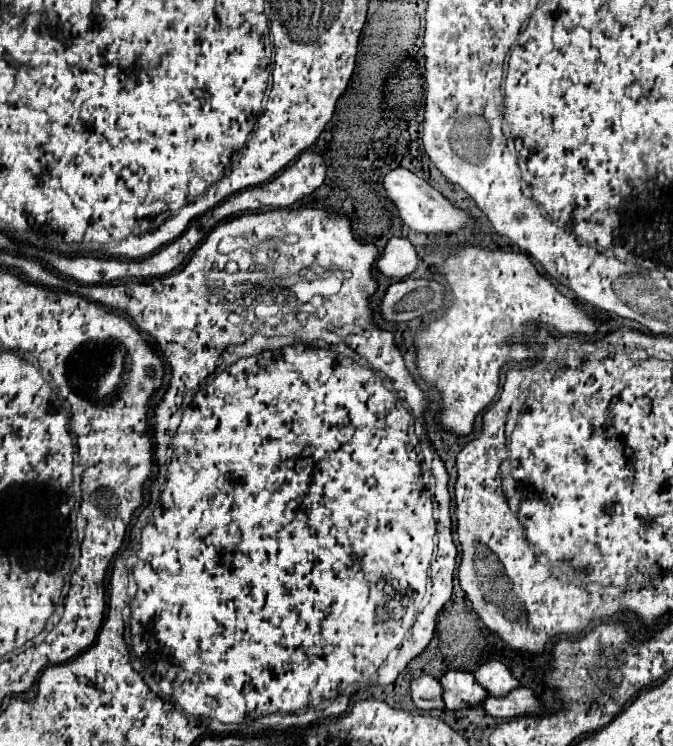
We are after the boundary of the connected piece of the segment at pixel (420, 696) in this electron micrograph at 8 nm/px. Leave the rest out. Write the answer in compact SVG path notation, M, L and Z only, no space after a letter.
M422 676L422 678L412 680L410 696L420 710L442 710L444 708L444 700L442 700L444 692L442 690L444 688L440 686L438 678Z

